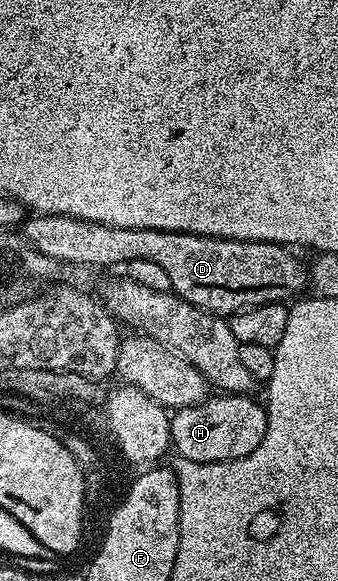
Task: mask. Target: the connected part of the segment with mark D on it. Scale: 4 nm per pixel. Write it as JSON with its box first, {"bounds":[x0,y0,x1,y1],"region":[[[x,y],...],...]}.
{"bounds":[19,213,309,317],"region":[[[40,213],[30,214],[20,224],[19,231],[36,251],[51,257],[58,265],[82,263],[85,267],[120,268],[131,261],[155,261],[155,265],[160,265],[167,272],[167,277],[171,277],[172,294],[178,295],[191,305],[202,307],[212,315],[222,317],[238,315],[247,307],[258,307],[264,303],[285,303],[300,296],[304,292],[301,290],[309,283],[306,264],[301,264],[288,246],[279,243],[256,243],[250,239],[217,239],[214,235],[188,235],[182,231],[119,229],[66,215]]]}

